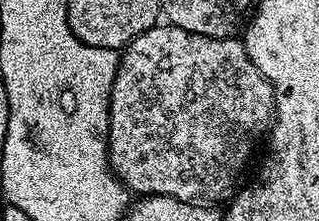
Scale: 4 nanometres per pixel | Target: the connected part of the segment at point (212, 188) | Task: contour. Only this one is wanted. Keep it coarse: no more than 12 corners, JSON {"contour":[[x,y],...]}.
{"contour":[[159,23],[121,50],[110,167],[226,203],[273,122],[238,39]]}

